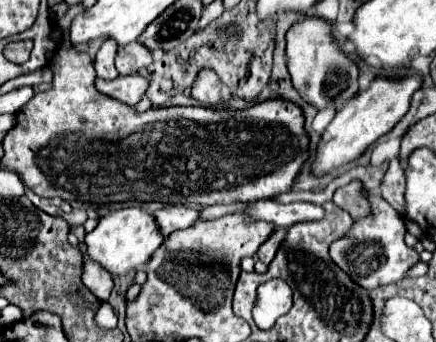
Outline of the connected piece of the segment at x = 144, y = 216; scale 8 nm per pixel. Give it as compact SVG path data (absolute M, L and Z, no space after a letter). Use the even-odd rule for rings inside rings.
M123 207L101 217L99 225L91 233L87 233L85 243L87 243L87 251L91 259L99 261L109 273L123 275L131 269L143 267L147 259L151 259L151 255L161 247L163 235L151 213L139 207Z

